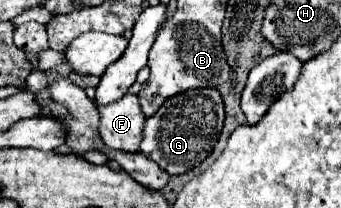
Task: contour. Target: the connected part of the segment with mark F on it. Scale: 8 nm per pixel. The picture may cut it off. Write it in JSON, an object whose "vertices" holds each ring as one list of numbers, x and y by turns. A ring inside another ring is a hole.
{"vertices":[[126,94,124,98,98,108,100,136,104,144,120,152,138,152,146,116,142,114,138,96]]}

